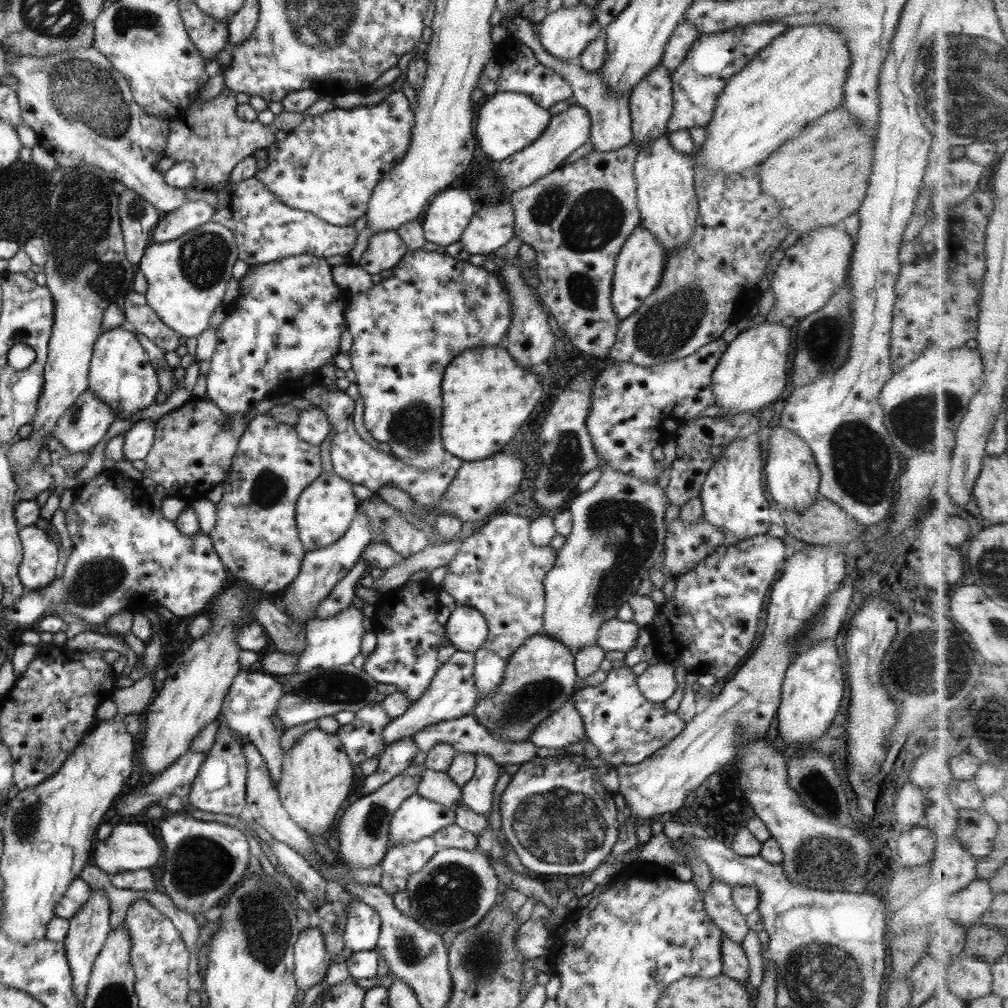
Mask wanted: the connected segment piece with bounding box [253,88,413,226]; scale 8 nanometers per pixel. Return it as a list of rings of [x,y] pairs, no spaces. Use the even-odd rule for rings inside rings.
[[[398,88],[393,89],[372,106],[359,106],[348,110],[335,107],[323,114],[306,117],[295,129],[286,133],[283,140],[274,140],[265,150],[266,167],[256,170],[253,177],[261,181],[267,191],[275,195],[286,207],[310,212],[333,226],[352,226],[365,214],[373,187],[391,167],[403,159],[409,145],[413,114],[409,102]]]

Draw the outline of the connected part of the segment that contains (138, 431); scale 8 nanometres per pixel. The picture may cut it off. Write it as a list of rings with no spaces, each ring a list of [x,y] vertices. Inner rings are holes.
[[[139,419],[123,434],[123,458],[125,461],[144,460],[149,453],[155,434],[153,421]]]

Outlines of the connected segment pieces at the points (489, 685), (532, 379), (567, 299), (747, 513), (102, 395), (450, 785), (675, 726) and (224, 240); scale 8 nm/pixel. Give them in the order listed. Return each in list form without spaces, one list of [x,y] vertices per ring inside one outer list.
[[[485,647],[474,652],[473,680],[478,696],[487,696],[499,686],[503,678],[505,661]]]
[[[475,347],[460,352],[445,366],[441,378],[441,428],[446,453],[462,462],[494,456],[513,438],[541,396],[535,374],[519,368],[504,348]]]
[[[629,142],[627,145],[619,148],[615,151],[607,152],[595,152],[591,150],[585,156],[561,166],[548,172],[547,175],[539,177],[537,180],[529,183],[525,187],[513,191],[509,196],[509,204],[511,205],[511,211],[513,211],[513,233],[522,244],[529,244],[533,250],[535,250],[535,268],[537,272],[537,278],[539,283],[535,288],[537,296],[546,310],[550,313],[552,323],[557,326],[562,332],[560,337],[566,337],[569,340],[569,344],[579,350],[579,352],[585,352],[589,356],[593,356],[601,361],[608,362],[609,349],[613,346],[616,337],[616,330],[618,327],[617,317],[613,312],[613,307],[610,301],[610,290],[613,271],[615,268],[615,260],[619,255],[619,249],[621,245],[625,243],[627,236],[633,232],[633,229],[639,225],[639,211],[636,206],[636,182],[634,180],[633,165],[635,164],[635,157],[637,156],[637,149],[633,147],[633,143]]]
[[[754,436],[735,437],[723,449],[721,457],[708,469],[702,488],[698,496],[700,497],[702,517],[708,524],[711,524],[720,534],[724,535],[725,545],[743,541],[751,536],[766,534],[770,525],[769,520],[769,502],[765,500],[763,492],[763,482],[761,482],[761,470],[763,470],[763,460],[759,443]]]
[[[122,325],[109,330],[100,330],[92,349],[87,389],[107,405],[115,419],[118,415],[127,416],[149,404],[154,404],[155,395],[159,391],[157,374],[149,362],[147,353],[129,327]]]
[[[427,767],[421,771],[421,781],[417,785],[416,793],[453,811],[462,800],[462,790],[445,771],[434,771]]]
[[[628,666],[612,668],[606,672],[606,678],[596,686],[585,685],[572,694],[573,707],[583,723],[583,730],[586,742],[595,747],[597,756],[604,761],[604,764],[617,768],[617,765],[634,765],[651,756],[657,749],[669,744],[675,736],[678,736],[685,726],[675,713],[669,712],[663,704],[653,704],[643,698],[637,685],[635,675]]]
[[[209,220],[177,238],[150,243],[136,267],[147,281],[143,296],[151,310],[167,328],[191,338],[209,326],[211,312],[222,304],[227,282],[232,279],[231,267],[237,259],[233,233]]]

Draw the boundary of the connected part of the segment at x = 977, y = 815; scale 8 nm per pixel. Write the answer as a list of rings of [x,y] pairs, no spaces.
[[[959,808],[959,814],[955,835],[963,842],[965,850],[978,860],[989,856],[999,832],[999,823],[985,809]]]

